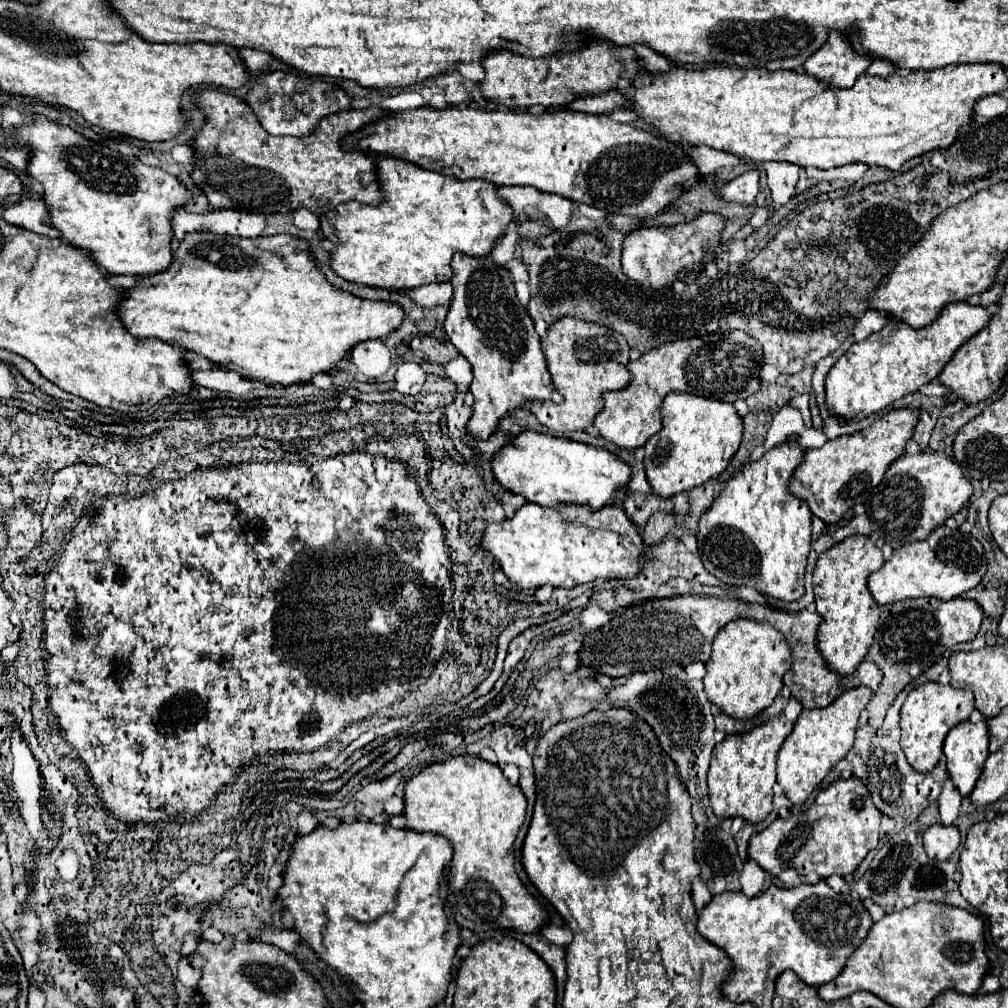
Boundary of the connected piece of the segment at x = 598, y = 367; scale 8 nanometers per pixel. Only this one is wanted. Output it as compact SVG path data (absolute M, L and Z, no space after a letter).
M572 317L558 319L552 323L542 337L542 351L546 357L548 371L552 375L552 383L558 393L564 397L560 405L552 401L534 401L530 407L532 415L552 431L582 431L592 425L596 413L602 411L604 401L602 393L612 389L624 389L630 381L630 373L626 369L628 359L628 343L626 339L608 327L598 323L578 321Z

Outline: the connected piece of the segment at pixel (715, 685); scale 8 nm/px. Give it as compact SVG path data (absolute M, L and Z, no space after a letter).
M752 619L730 621L716 635L710 661L706 663L704 689L708 701L732 719L754 719L760 711L774 703L774 697L782 691L782 677L790 665L790 647L772 625Z

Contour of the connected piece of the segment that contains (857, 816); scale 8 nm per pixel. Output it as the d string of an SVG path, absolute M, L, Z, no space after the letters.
M838 779L818 793L808 811L790 815L788 819L776 819L770 827L756 833L750 839L748 855L770 875L778 875L780 871L792 867L800 875L816 871L822 879L828 879L834 873L846 877L858 869L868 851L878 847L880 819L882 813L870 801L860 779Z

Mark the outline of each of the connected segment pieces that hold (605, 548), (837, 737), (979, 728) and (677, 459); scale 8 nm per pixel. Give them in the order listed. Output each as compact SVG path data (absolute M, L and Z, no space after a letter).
M524 503L512 519L486 527L480 549L488 551L506 577L522 589L538 589L542 585L570 589L600 577L620 579L640 571L638 561L644 553L644 543L622 507L610 505L608 509L596 509L596 513L588 505L556 507Z
M854 687L844 691L832 705L824 709L804 709L794 723L794 731L784 741L778 753L778 785L792 803L804 803L826 773L846 757L856 735L856 721L860 711L868 705L872 691L868 687Z
M964 721L956 725L946 741L946 769L962 797L968 797L988 759L988 725L984 721Z
M672 391L664 397L662 429L644 445L646 479L654 495L668 499L718 477L732 461L742 439L742 417L732 403Z

